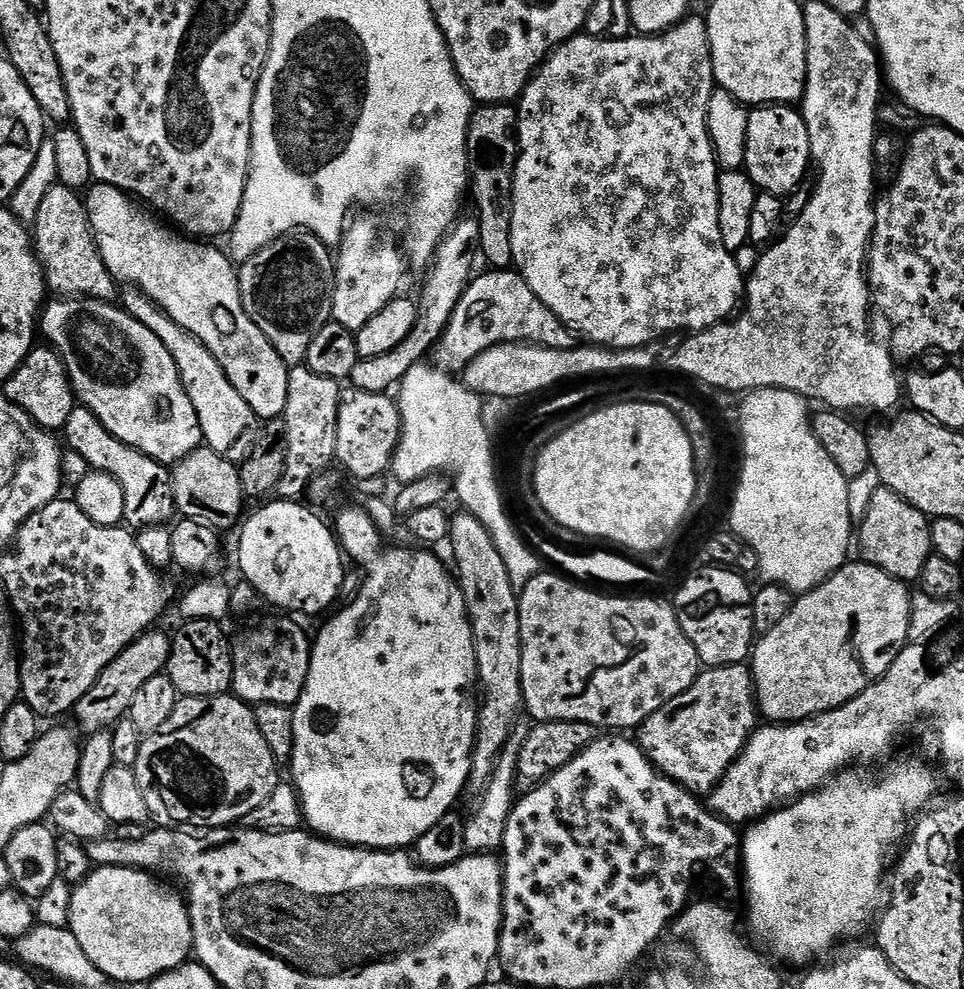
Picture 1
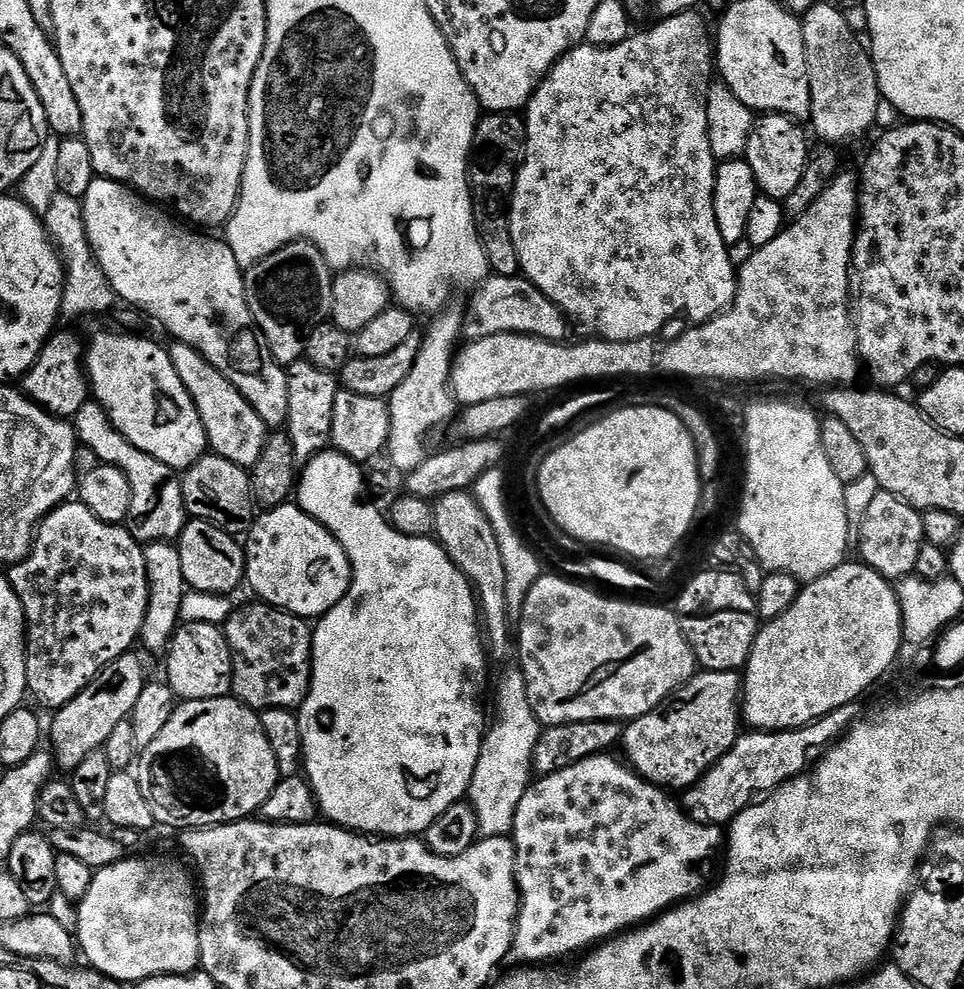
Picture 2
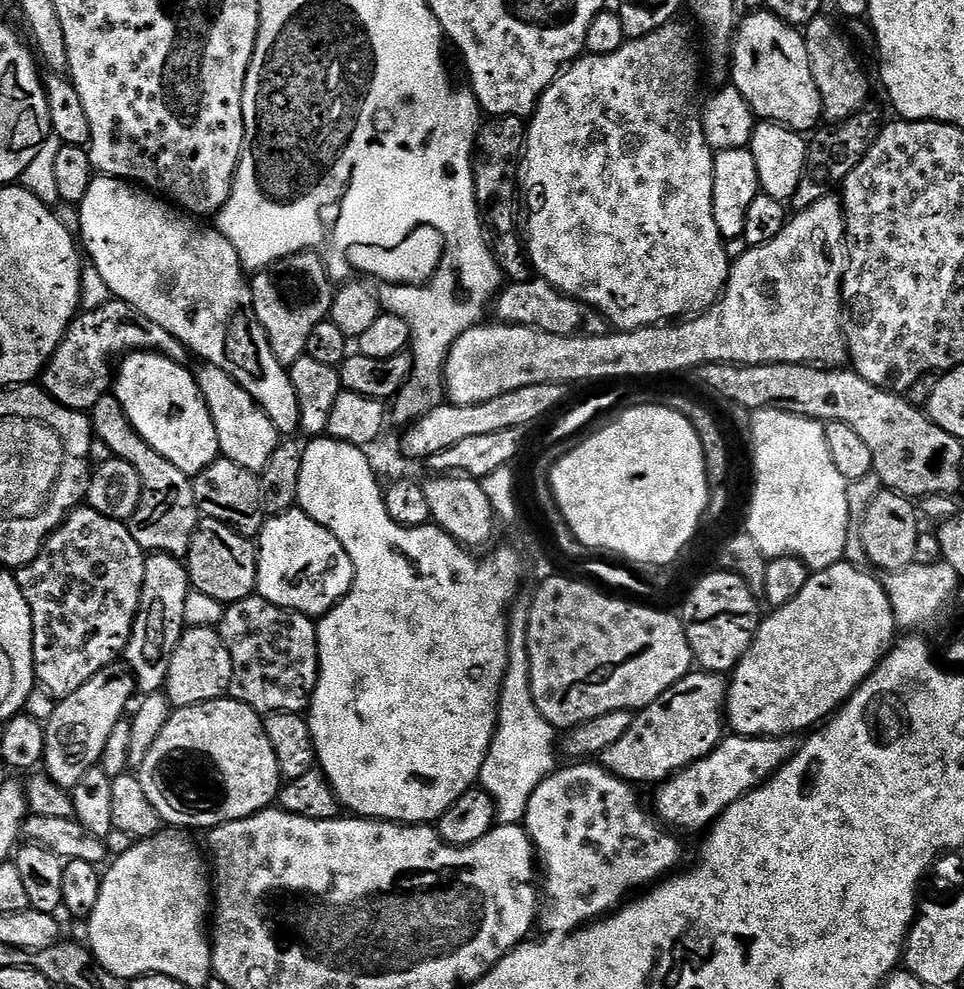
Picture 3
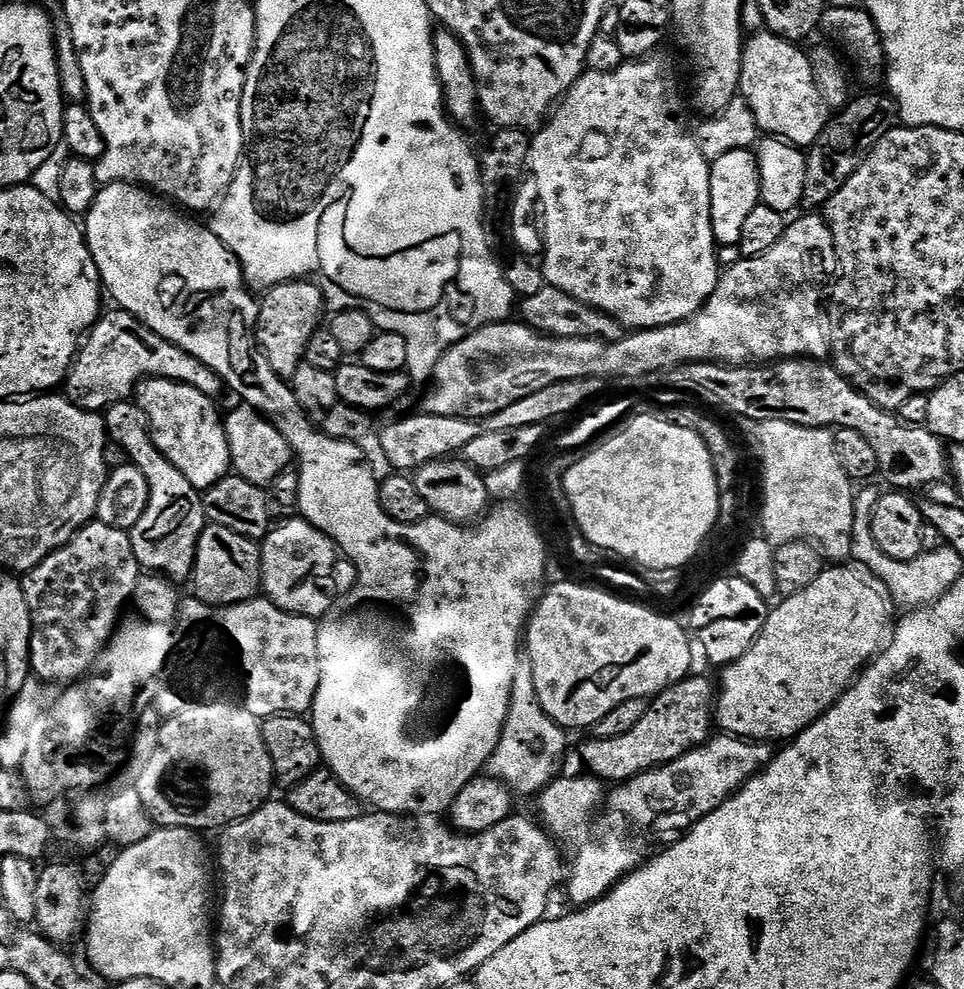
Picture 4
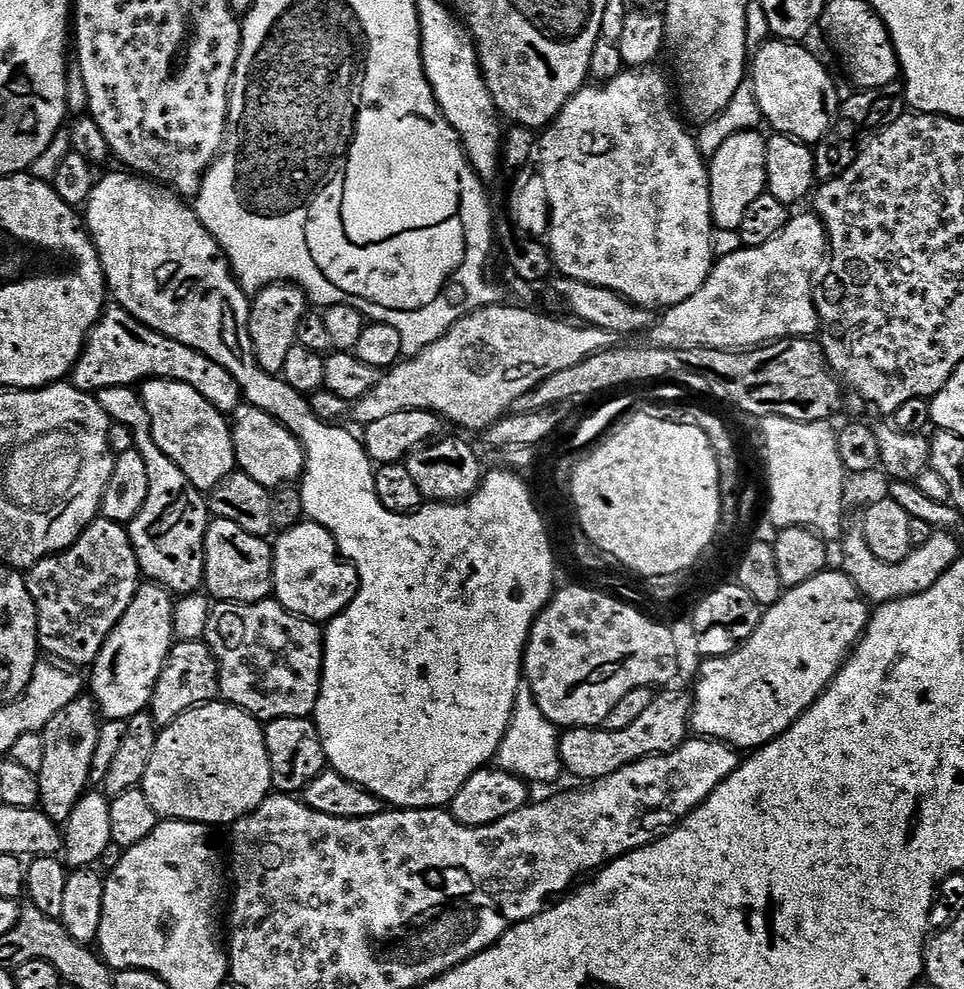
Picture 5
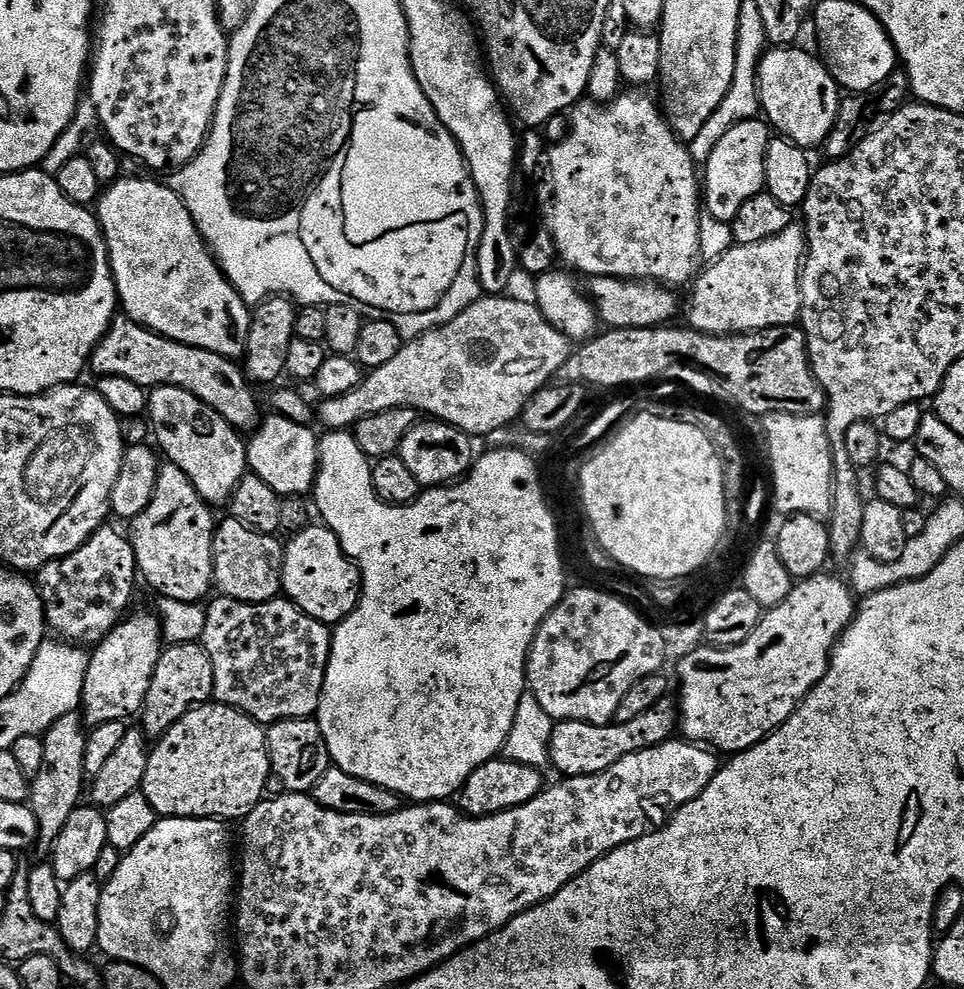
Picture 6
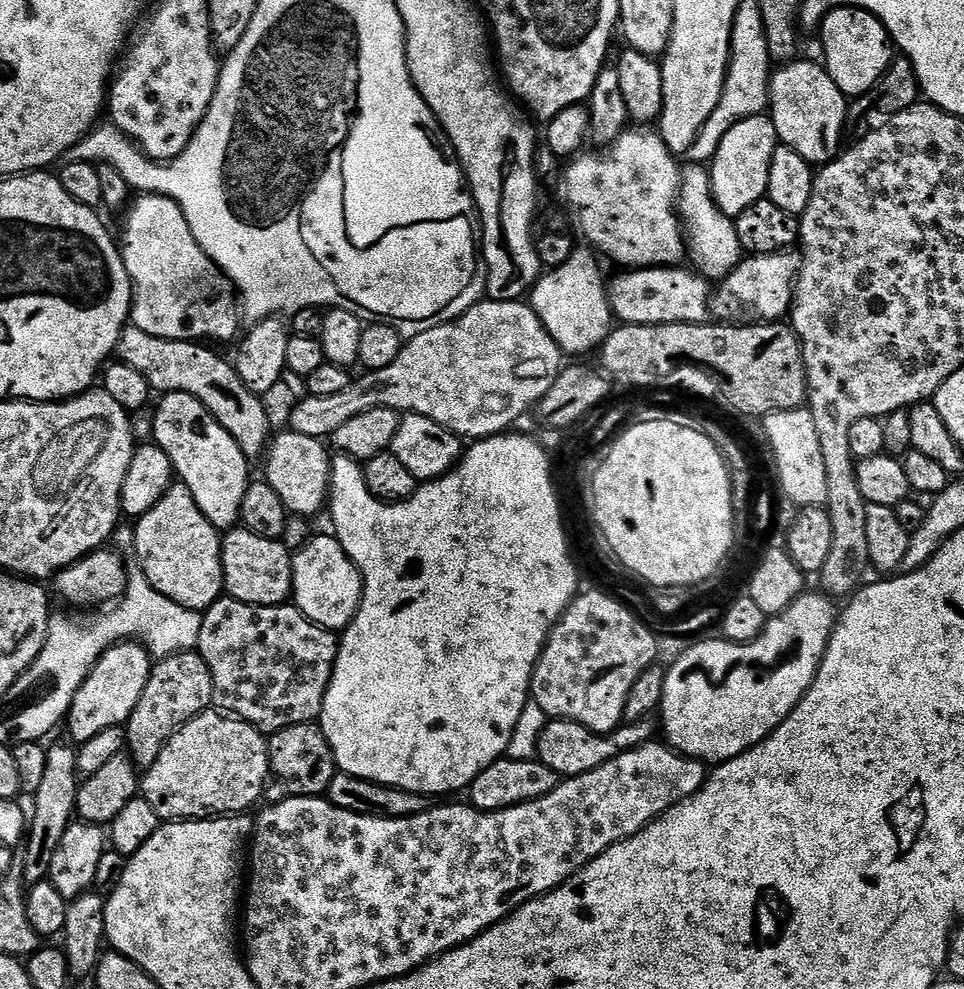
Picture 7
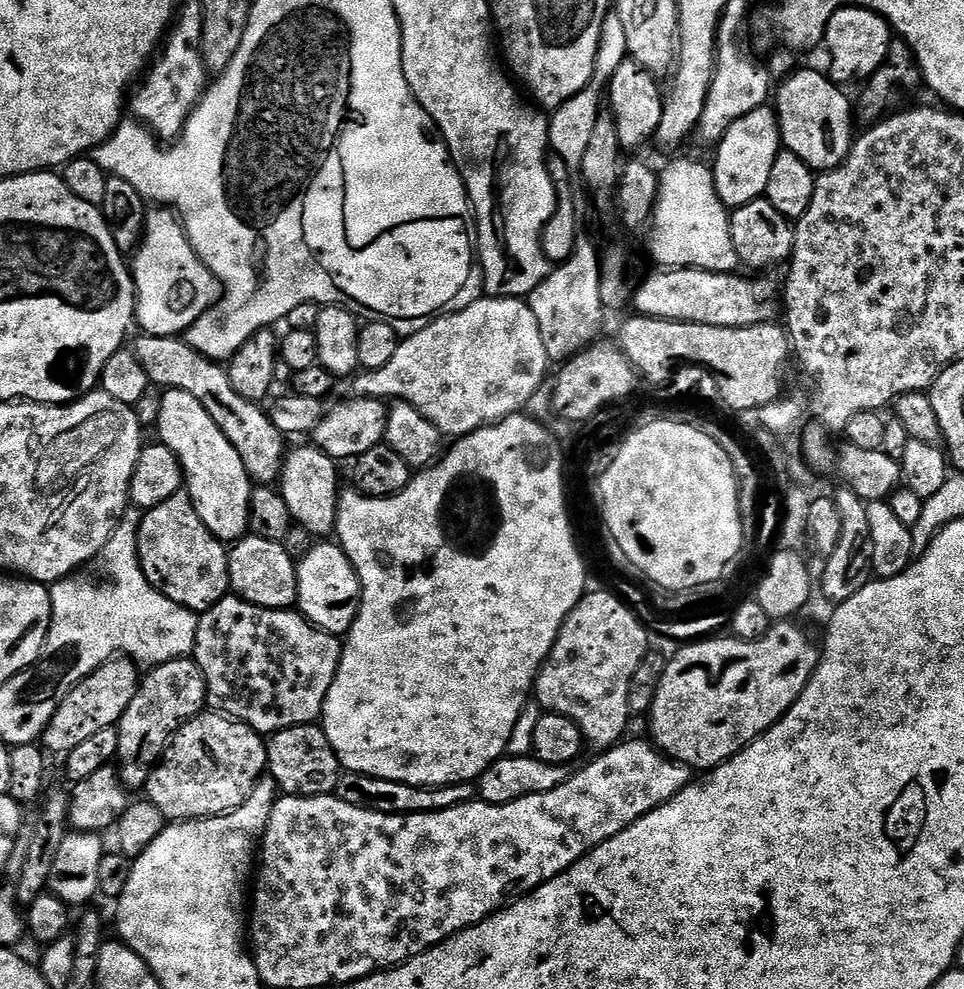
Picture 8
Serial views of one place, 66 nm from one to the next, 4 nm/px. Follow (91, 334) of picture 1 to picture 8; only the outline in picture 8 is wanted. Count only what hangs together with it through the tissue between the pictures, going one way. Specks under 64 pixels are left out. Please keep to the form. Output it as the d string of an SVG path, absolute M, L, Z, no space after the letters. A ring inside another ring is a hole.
M167 389L162 395L162 414L158 414L155 431L160 432L159 443L166 445L178 458L180 469L184 472L188 497L192 499L194 510L198 510L198 518L202 518L206 530L210 530L210 534L225 542L235 542L249 535L248 523L254 481L248 477L246 466L242 466L238 450L234 450L226 434L218 430L218 422L214 422L210 414L206 414L206 406L202 406L202 402L198 402L198 398L194 398L194 394L186 390Z

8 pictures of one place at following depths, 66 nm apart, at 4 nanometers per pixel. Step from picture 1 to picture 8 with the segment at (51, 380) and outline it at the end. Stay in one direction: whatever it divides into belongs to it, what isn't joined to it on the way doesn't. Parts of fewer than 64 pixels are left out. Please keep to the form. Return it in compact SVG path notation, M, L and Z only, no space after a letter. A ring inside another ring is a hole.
M140 334L134 343L134 351L138 362L146 369L149 381L161 389L186 390L206 406L206 414L218 422L218 430L226 434L230 446L238 450L238 458L242 458L242 466L246 466L248 477L257 485L272 486L280 479L280 471L284 469L286 455L286 437L274 426L271 415L264 412L259 403L242 398L228 377L227 367L215 360L207 360L198 350L188 345L187 339L174 336L150 336Z

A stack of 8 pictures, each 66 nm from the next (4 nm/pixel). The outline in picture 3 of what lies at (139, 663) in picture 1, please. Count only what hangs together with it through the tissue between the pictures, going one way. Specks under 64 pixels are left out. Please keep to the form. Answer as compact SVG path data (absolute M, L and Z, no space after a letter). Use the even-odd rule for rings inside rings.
M117 662L98 670L94 678L78 686L74 694L63 697L57 703L56 709L44 724L42 768L58 787L71 790L78 786L78 782L82 782L85 774L90 774L90 770L99 765L102 750L106 750L106 742L110 739L114 726L125 719L133 703L132 695L137 695L137 692L136 677L123 663Z

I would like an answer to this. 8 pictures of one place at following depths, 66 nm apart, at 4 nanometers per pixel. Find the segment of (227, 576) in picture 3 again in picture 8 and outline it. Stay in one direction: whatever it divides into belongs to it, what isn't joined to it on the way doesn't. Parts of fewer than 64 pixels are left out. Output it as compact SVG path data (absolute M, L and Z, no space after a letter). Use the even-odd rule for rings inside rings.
M254 535L243 536L231 545L228 553L231 591L246 602L263 608L288 610L298 600L297 561L292 560L279 540L267 540Z

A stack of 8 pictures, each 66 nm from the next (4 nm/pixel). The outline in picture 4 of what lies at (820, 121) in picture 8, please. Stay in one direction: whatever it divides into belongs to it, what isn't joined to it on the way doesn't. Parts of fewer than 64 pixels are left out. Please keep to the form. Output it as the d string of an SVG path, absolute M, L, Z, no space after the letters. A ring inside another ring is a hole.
M760 30L757 36L749 35L742 49L742 70L740 71L739 95L747 102L753 121L760 123L761 133L779 136L789 144L811 146L822 134L830 119L830 105L824 99L816 75L812 69L812 61L807 51L797 46L793 41L785 40L774 32Z

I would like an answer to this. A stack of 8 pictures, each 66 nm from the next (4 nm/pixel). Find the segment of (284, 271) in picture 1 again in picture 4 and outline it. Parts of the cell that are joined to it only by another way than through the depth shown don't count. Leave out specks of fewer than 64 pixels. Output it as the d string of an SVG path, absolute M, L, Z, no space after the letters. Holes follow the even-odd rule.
M284 278L264 297L259 297L256 314L256 341L264 352L264 357L274 366L279 376L291 378L294 370L305 359L308 351L308 335L317 323L316 315L320 312L320 303L324 292L312 278Z

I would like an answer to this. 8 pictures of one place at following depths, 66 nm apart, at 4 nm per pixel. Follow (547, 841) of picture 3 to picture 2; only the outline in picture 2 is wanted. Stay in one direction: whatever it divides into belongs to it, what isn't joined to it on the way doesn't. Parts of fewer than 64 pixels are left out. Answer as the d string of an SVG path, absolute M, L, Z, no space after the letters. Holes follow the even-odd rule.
M605 754L586 758L566 770L558 770L549 776L539 777L532 787L526 790L522 802L518 802L518 814L514 814L511 841L516 846L516 884L520 887L520 913L516 919L516 933L512 939L511 959L520 966L544 966L547 960L560 960L563 956L572 956L575 952L587 953L589 950L637 927L656 919L669 908L693 899L709 887L708 875L716 864L716 855L721 855L726 844L726 836L717 825L694 822L684 811L679 799L671 800L669 793L643 780L633 772L623 759Z

